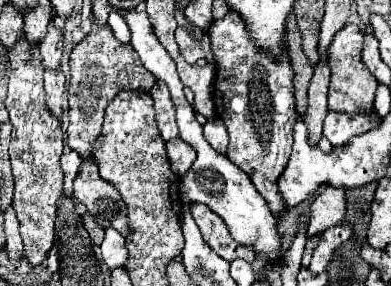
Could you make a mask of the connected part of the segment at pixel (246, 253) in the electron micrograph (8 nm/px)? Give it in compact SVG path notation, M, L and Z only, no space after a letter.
M191 205L189 207L197 227L201 229L203 233L203 239L205 243L223 259L227 261L235 261L235 259L245 259L249 263L253 263L255 259L255 253L253 249L245 247L245 245L239 245L227 231L225 223L221 223L221 219L217 219L217 215L213 215L205 205Z

